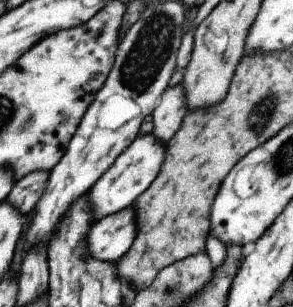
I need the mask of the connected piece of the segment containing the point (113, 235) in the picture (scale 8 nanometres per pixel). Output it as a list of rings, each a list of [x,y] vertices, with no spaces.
[[[132,206],[94,220],[85,235],[87,255],[96,260],[115,262],[129,249],[135,230]]]

